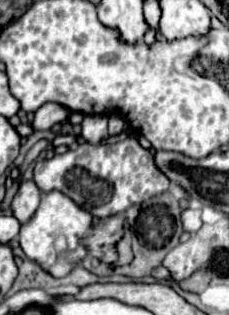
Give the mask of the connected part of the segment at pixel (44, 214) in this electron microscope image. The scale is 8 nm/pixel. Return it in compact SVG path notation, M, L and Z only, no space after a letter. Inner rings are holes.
M47 192L41 196L41 204L37 208L37 212L33 214L33 218L21 226L19 232L19 244L23 248L23 252L27 254L29 260L33 260L35 264L39 264L41 268L45 268L45 272L49 272L55 278L63 278L67 276L85 256L87 248L83 244L83 234L87 234L87 230L91 228L93 216L85 210L81 210L69 196L61 194L61 192ZM63 236L65 244L67 244L67 252L75 250L75 254L65 254L65 250L55 250L55 240Z

